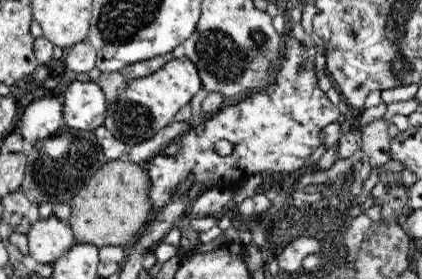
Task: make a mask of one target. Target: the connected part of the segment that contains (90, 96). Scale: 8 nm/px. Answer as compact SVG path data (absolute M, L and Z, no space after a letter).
M75 80L62 104L66 127L94 131L103 125L109 103L97 82Z

